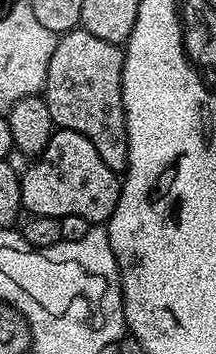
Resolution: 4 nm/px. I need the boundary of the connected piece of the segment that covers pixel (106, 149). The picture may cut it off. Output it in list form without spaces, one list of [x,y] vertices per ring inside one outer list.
[[[82,29],[60,34],[47,62],[47,85],[41,92],[56,128],[89,137],[101,161],[117,173],[127,170],[127,126],[121,97],[123,52],[120,44],[101,41]]]

